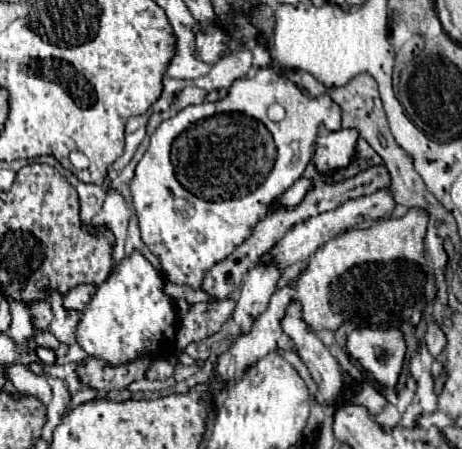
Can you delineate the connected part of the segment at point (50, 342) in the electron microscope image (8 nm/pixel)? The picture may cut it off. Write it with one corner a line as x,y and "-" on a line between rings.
41,329
35,331
35,339
37,339
37,343
39,343
41,347
49,347
49,349
59,347
59,341
55,339
55,335
52,333
45,333
45,331
41,331

